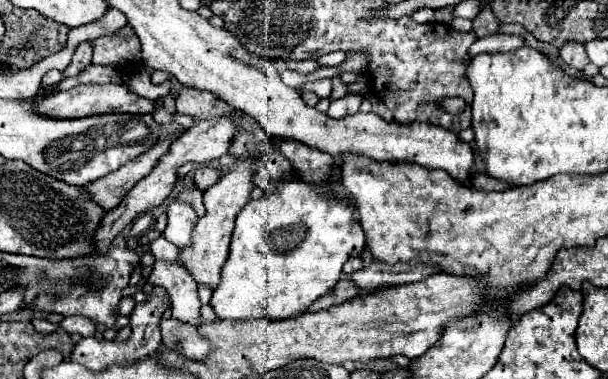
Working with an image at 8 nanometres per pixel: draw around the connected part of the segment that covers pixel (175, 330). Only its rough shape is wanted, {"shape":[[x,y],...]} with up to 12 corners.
{"shape":[[162,321],[162,343],[180,347],[186,357],[206,359],[210,353],[194,325]]}

